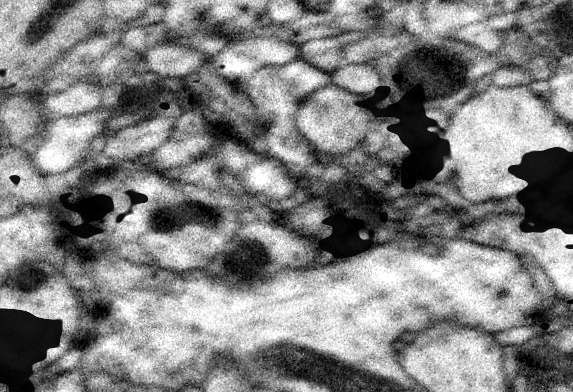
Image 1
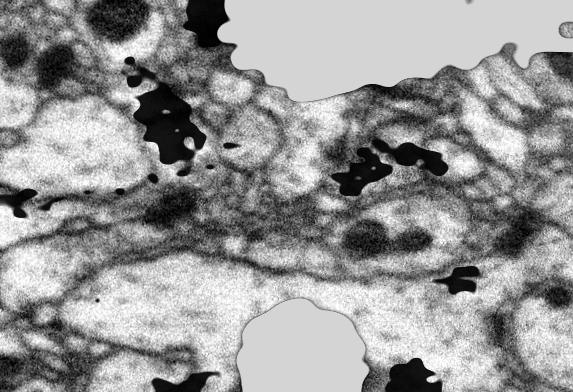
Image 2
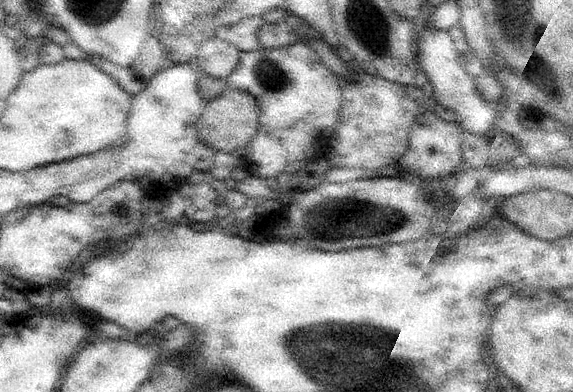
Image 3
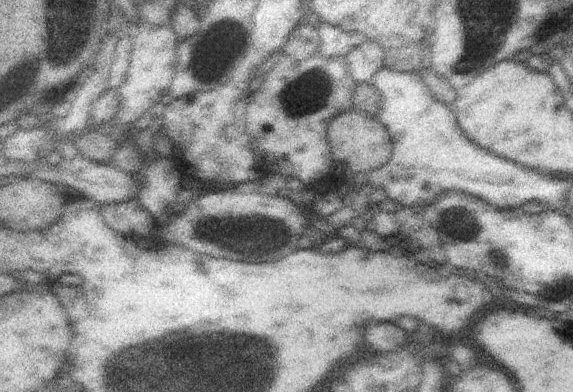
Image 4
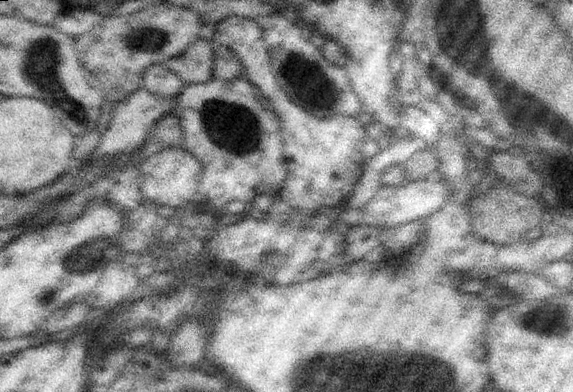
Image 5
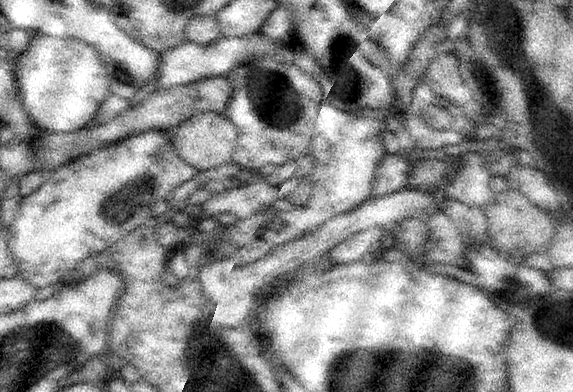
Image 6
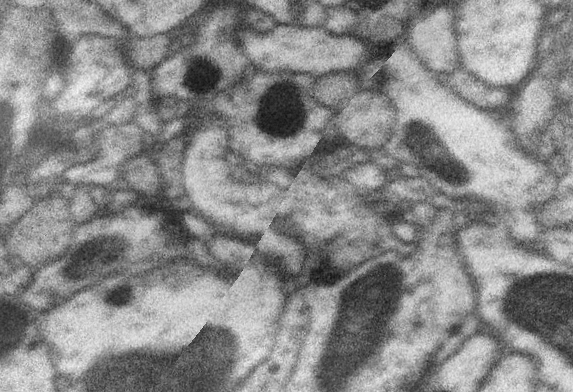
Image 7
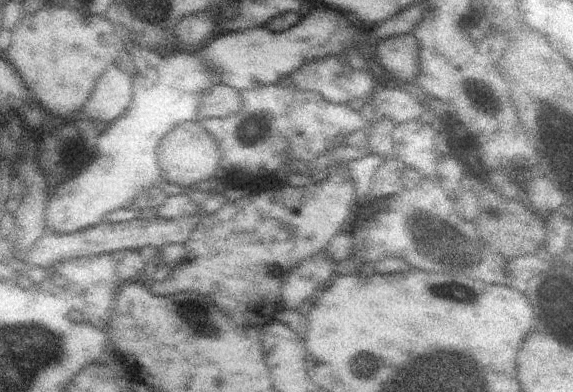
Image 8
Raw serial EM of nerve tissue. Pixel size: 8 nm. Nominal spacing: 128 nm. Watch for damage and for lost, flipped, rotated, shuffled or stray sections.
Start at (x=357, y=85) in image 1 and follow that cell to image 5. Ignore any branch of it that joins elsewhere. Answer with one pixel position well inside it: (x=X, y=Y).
(x=157, y=81)

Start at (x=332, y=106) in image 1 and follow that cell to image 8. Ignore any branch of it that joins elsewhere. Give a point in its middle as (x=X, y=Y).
(x=186, y=154)

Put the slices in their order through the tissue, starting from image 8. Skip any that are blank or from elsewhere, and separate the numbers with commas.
8, 7, 6, 5, 4, 3, 2, 1

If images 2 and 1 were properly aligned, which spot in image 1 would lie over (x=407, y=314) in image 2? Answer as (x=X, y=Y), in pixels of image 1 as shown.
(x=183, y=301)

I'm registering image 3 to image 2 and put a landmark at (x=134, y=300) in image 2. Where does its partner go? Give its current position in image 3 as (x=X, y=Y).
(x=123, y=275)

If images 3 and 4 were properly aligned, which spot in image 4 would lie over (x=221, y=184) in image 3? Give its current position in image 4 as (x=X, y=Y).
(x=358, y=196)

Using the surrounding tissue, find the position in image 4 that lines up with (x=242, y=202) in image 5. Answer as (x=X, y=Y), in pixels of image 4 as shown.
(x=297, y=176)

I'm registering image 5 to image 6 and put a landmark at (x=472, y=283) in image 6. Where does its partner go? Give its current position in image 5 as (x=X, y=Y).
(x=450, y=284)

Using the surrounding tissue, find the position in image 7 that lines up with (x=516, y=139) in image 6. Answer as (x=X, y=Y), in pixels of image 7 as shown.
(x=26, y=144)

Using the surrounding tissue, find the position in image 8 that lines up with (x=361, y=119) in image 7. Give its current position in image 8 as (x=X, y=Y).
(x=200, y=153)

